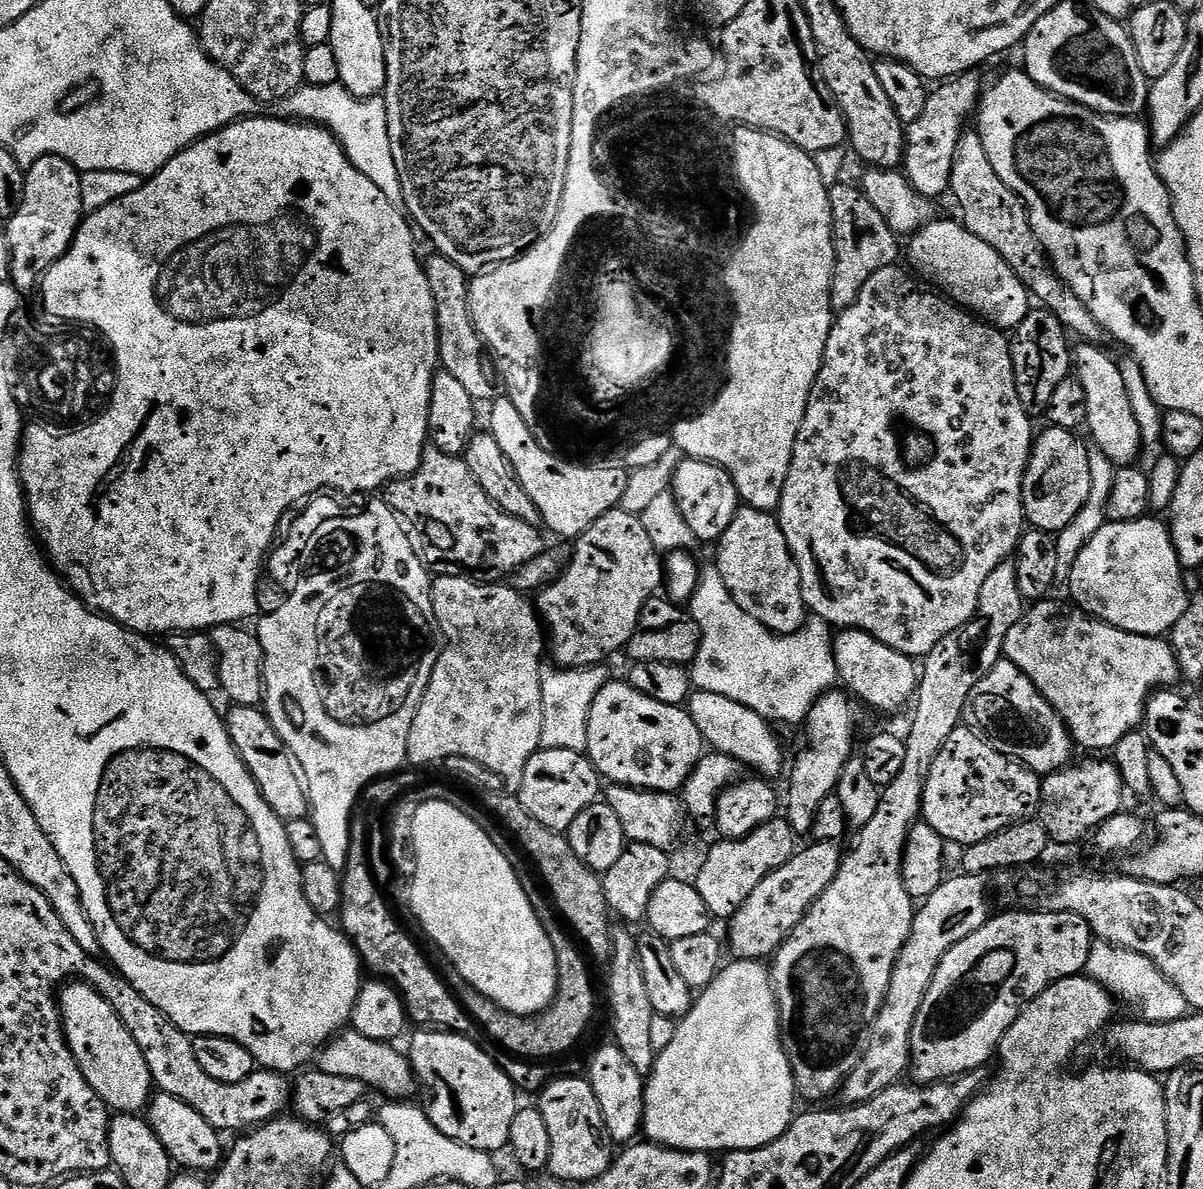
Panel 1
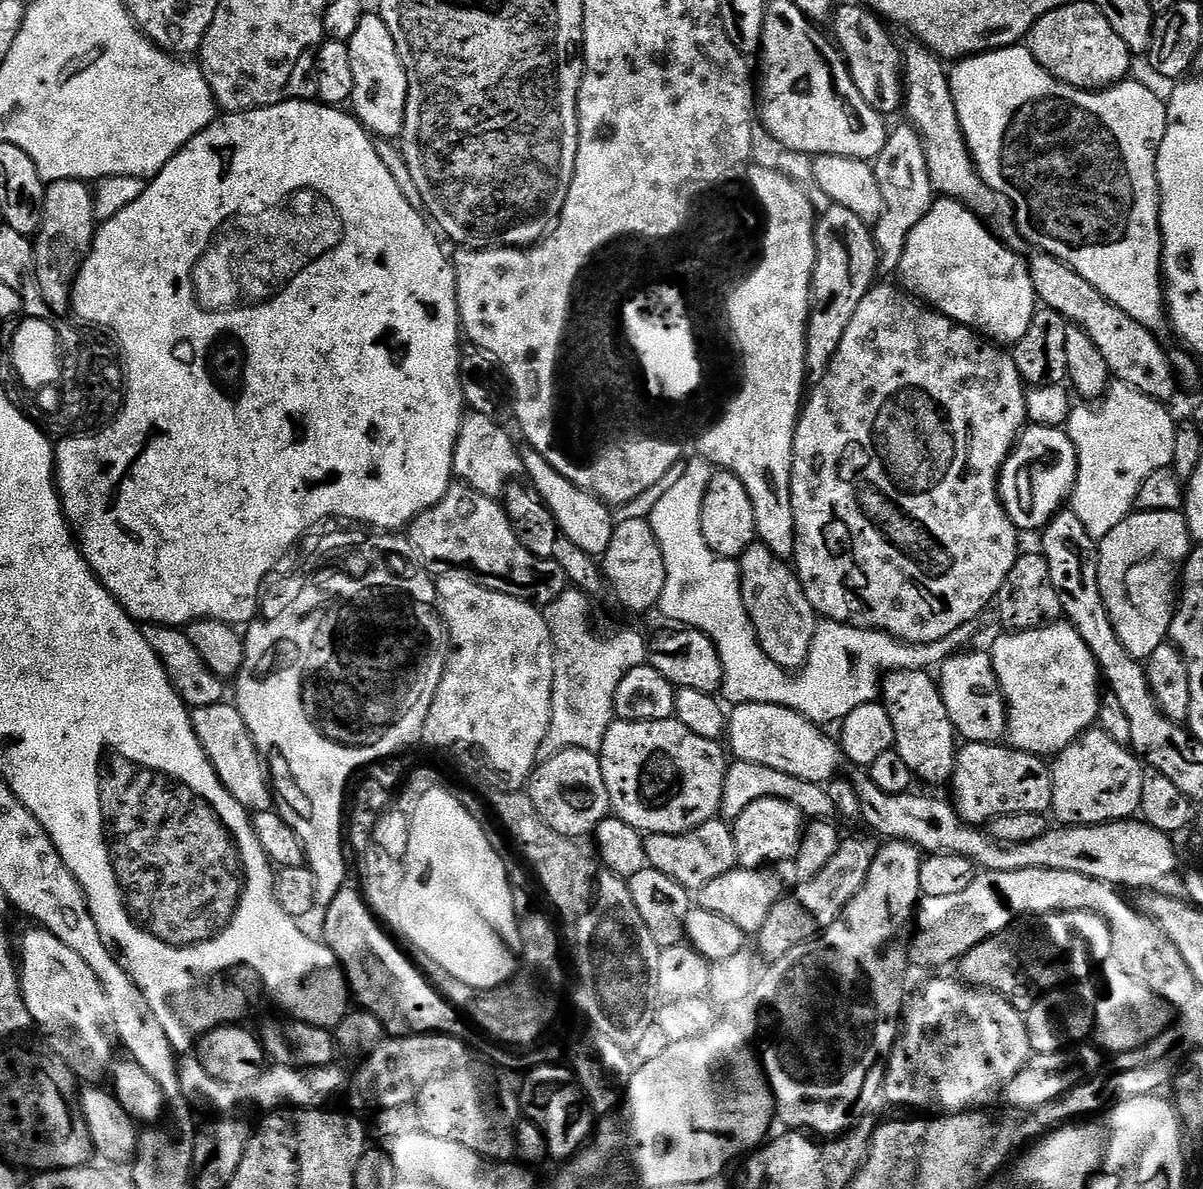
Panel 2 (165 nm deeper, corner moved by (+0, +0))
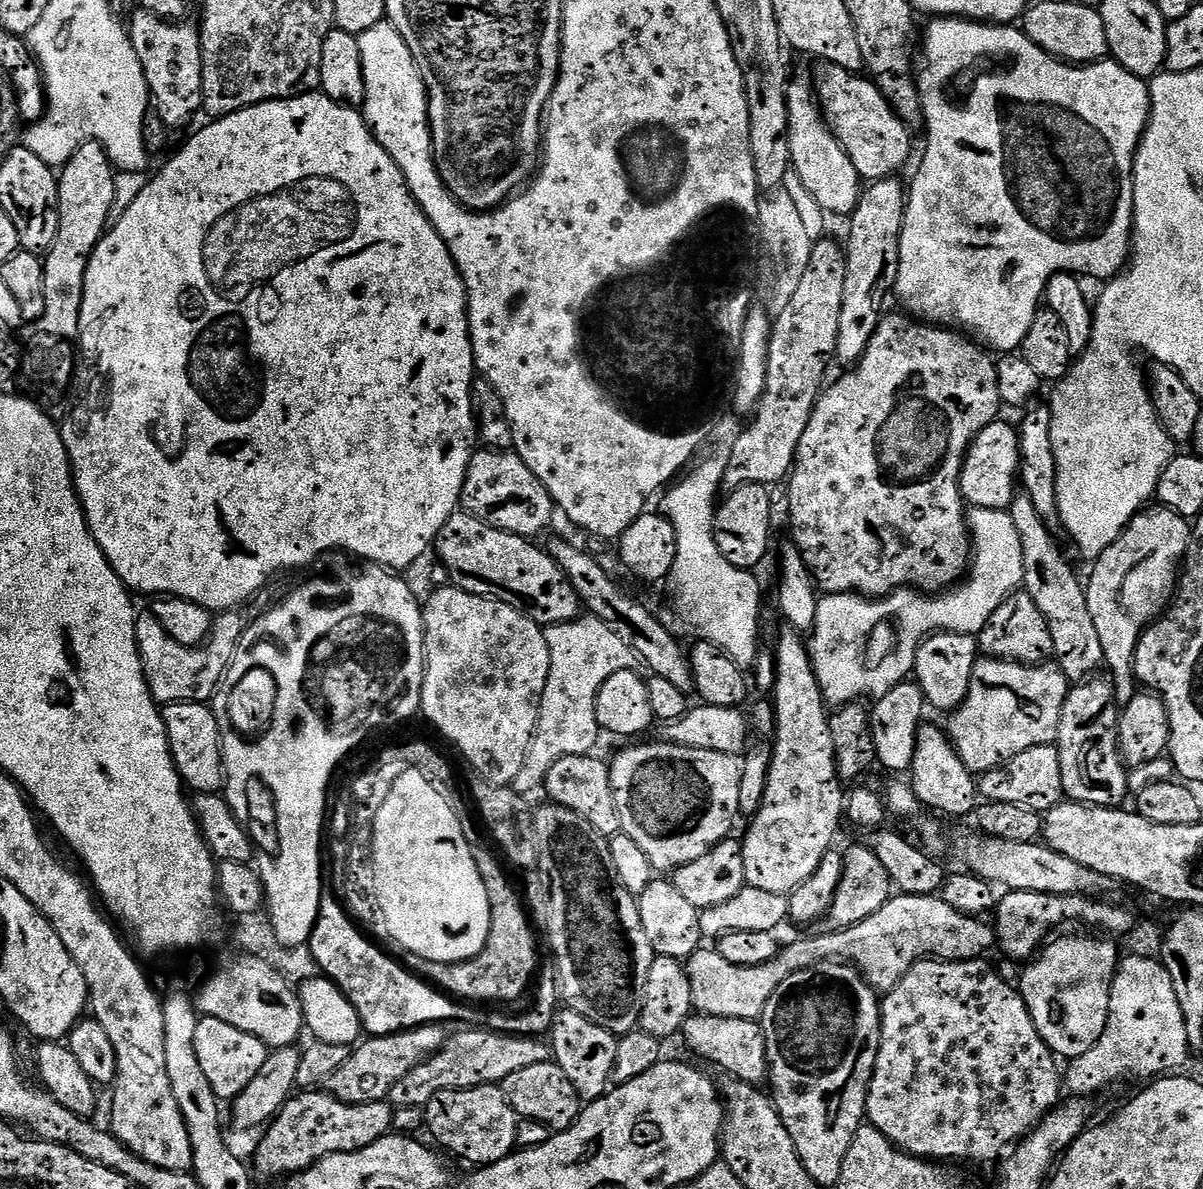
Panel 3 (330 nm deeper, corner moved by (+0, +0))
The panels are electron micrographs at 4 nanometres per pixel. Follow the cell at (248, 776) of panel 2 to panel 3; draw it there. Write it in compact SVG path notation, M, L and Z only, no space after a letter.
M178 702L163 705L162 715L172 760L180 779L193 793L219 793L224 786L224 757L220 755L220 731L216 725L216 715L207 703Z

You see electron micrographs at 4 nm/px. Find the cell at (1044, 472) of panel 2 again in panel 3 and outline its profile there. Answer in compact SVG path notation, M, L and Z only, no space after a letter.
M997 418L972 439L968 453L964 455L960 493L964 495L965 505L972 508L1007 509L1018 492L1019 470L1020 433L1013 425L1011 428L1004 418Z

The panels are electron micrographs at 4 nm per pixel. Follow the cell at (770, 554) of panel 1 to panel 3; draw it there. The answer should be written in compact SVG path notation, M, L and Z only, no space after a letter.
M784 630L774 643L774 651L776 684L770 696L774 701L776 731L772 765L762 806L751 817L752 825L742 836L742 847L745 885L787 896L818 870L818 862L835 845L832 843L840 820L842 824L846 816L846 792L840 789L834 738L830 738L828 725L830 712L805 637L795 630Z

